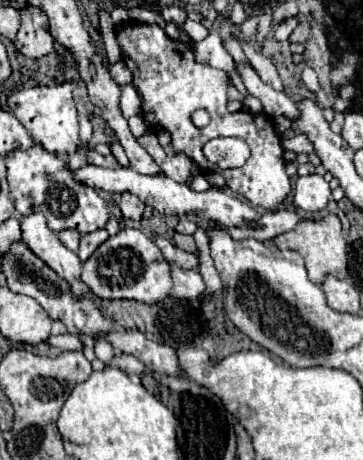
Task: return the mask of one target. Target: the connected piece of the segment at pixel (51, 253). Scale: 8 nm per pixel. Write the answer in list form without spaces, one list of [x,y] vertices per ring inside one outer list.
[[[42,213],[24,215],[20,219],[20,229],[22,229],[22,243],[36,257],[40,257],[50,269],[54,269],[62,279],[66,279],[76,297],[80,297],[80,295],[92,297],[88,287],[80,281],[80,267],[82,265],[80,265],[78,255],[68,251],[58,241],[58,235],[48,229],[46,217]]]

